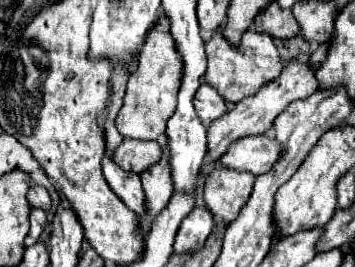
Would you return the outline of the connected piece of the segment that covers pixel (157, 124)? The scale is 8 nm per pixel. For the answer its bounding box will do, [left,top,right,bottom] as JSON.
[116,16,182,140]

